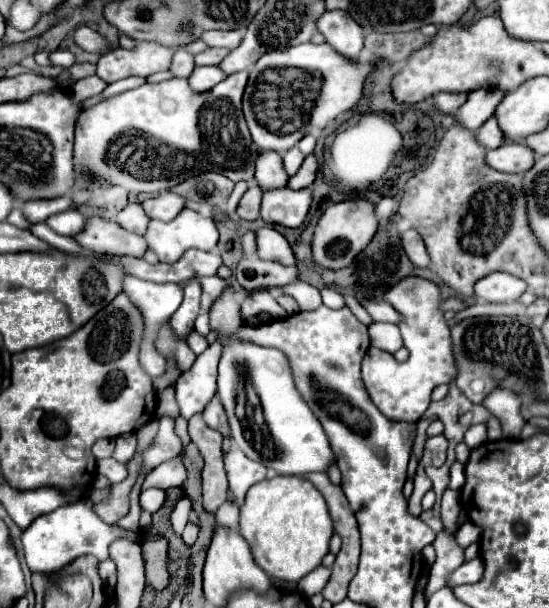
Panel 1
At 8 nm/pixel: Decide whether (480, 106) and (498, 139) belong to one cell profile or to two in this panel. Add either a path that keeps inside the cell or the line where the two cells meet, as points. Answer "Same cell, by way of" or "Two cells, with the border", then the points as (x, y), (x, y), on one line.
Two cells, with the border (476, 131), (477, 129), (481, 128), (481, 125), (485, 124), (485, 121), (488, 121), (492, 116), (495, 115)

